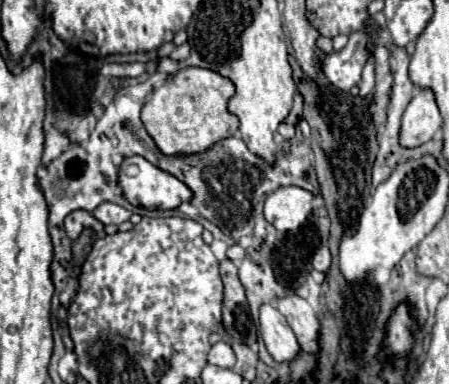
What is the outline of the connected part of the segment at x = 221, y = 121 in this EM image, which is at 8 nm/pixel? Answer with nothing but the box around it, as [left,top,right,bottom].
[144,68,236,158]

